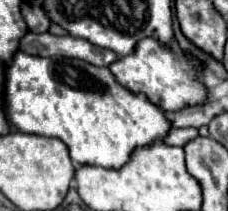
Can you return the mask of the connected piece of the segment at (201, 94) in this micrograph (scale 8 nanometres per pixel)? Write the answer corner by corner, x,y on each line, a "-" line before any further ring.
155,36
139,40
133,54
127,54
113,62
109,70
115,74
119,84
129,88
131,92
143,92
153,104
161,106
165,112
177,112
187,106
207,104
207,86
193,74
193,70
203,72
203,64
189,52
177,52
175,48
163,46

